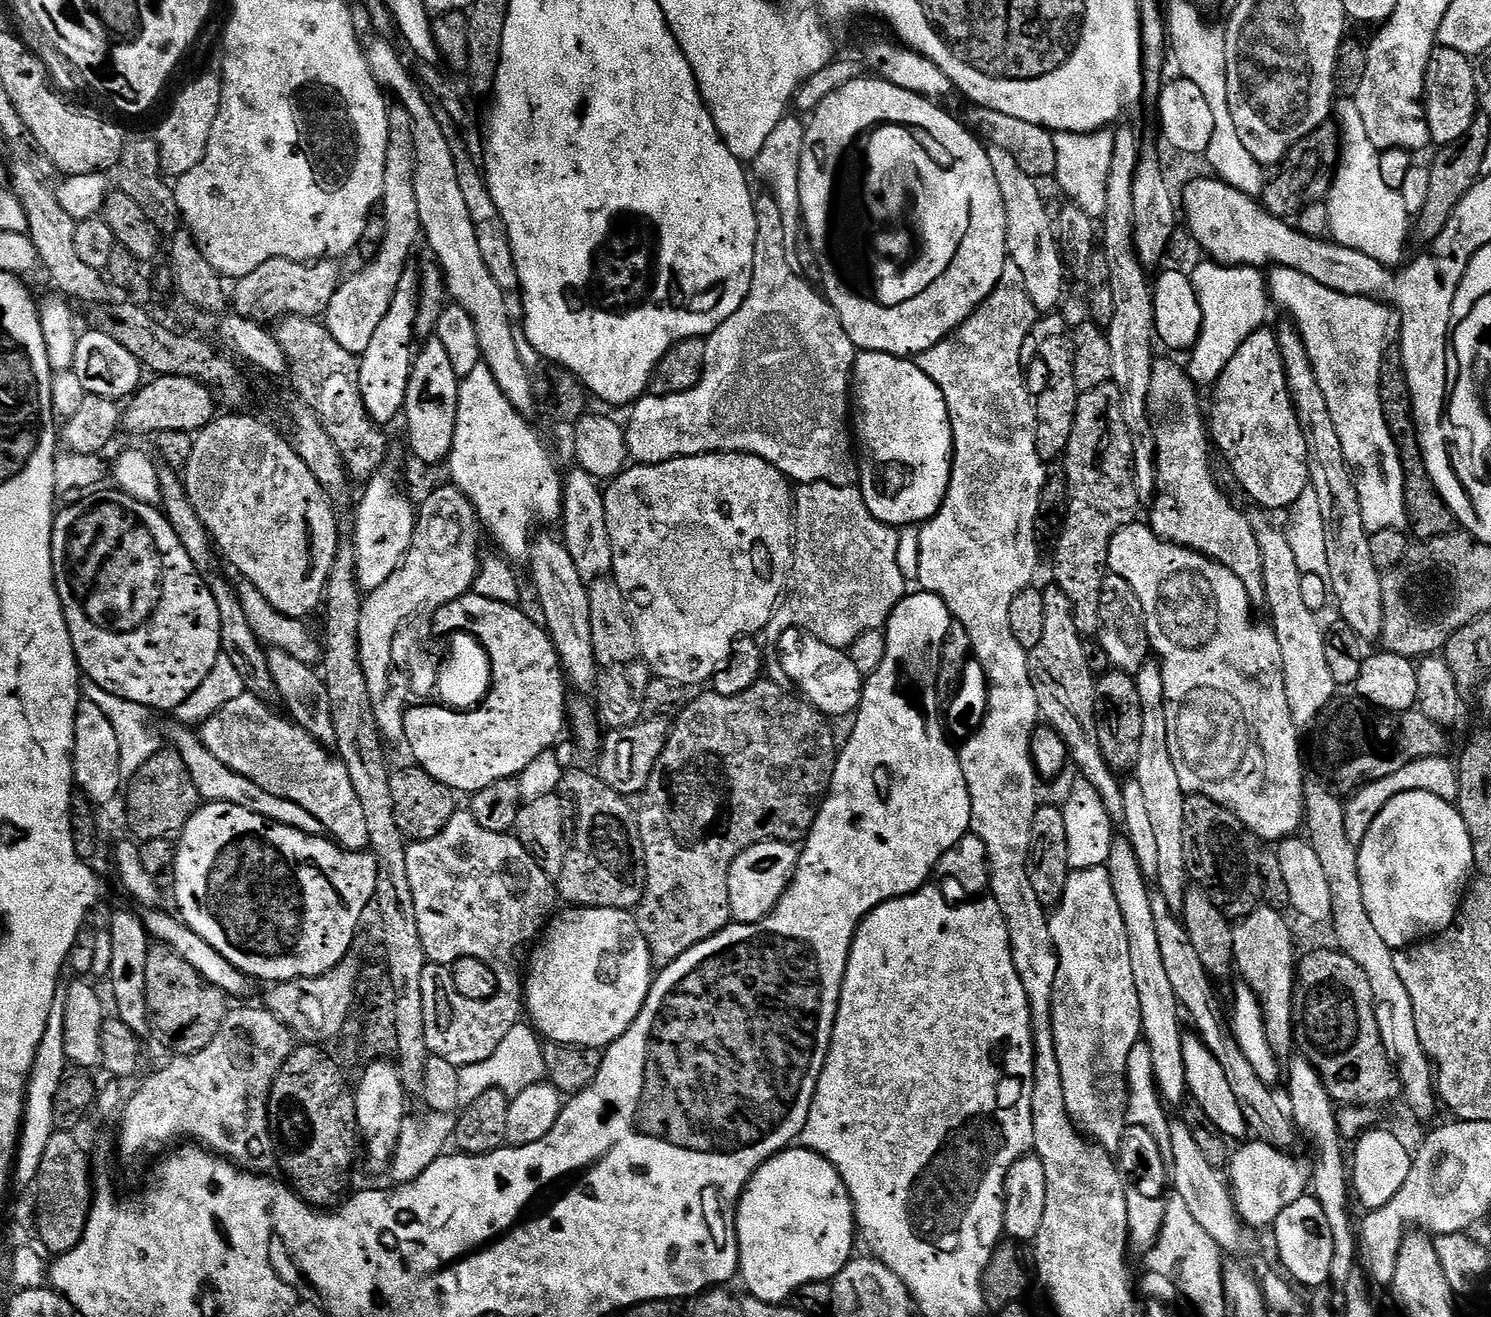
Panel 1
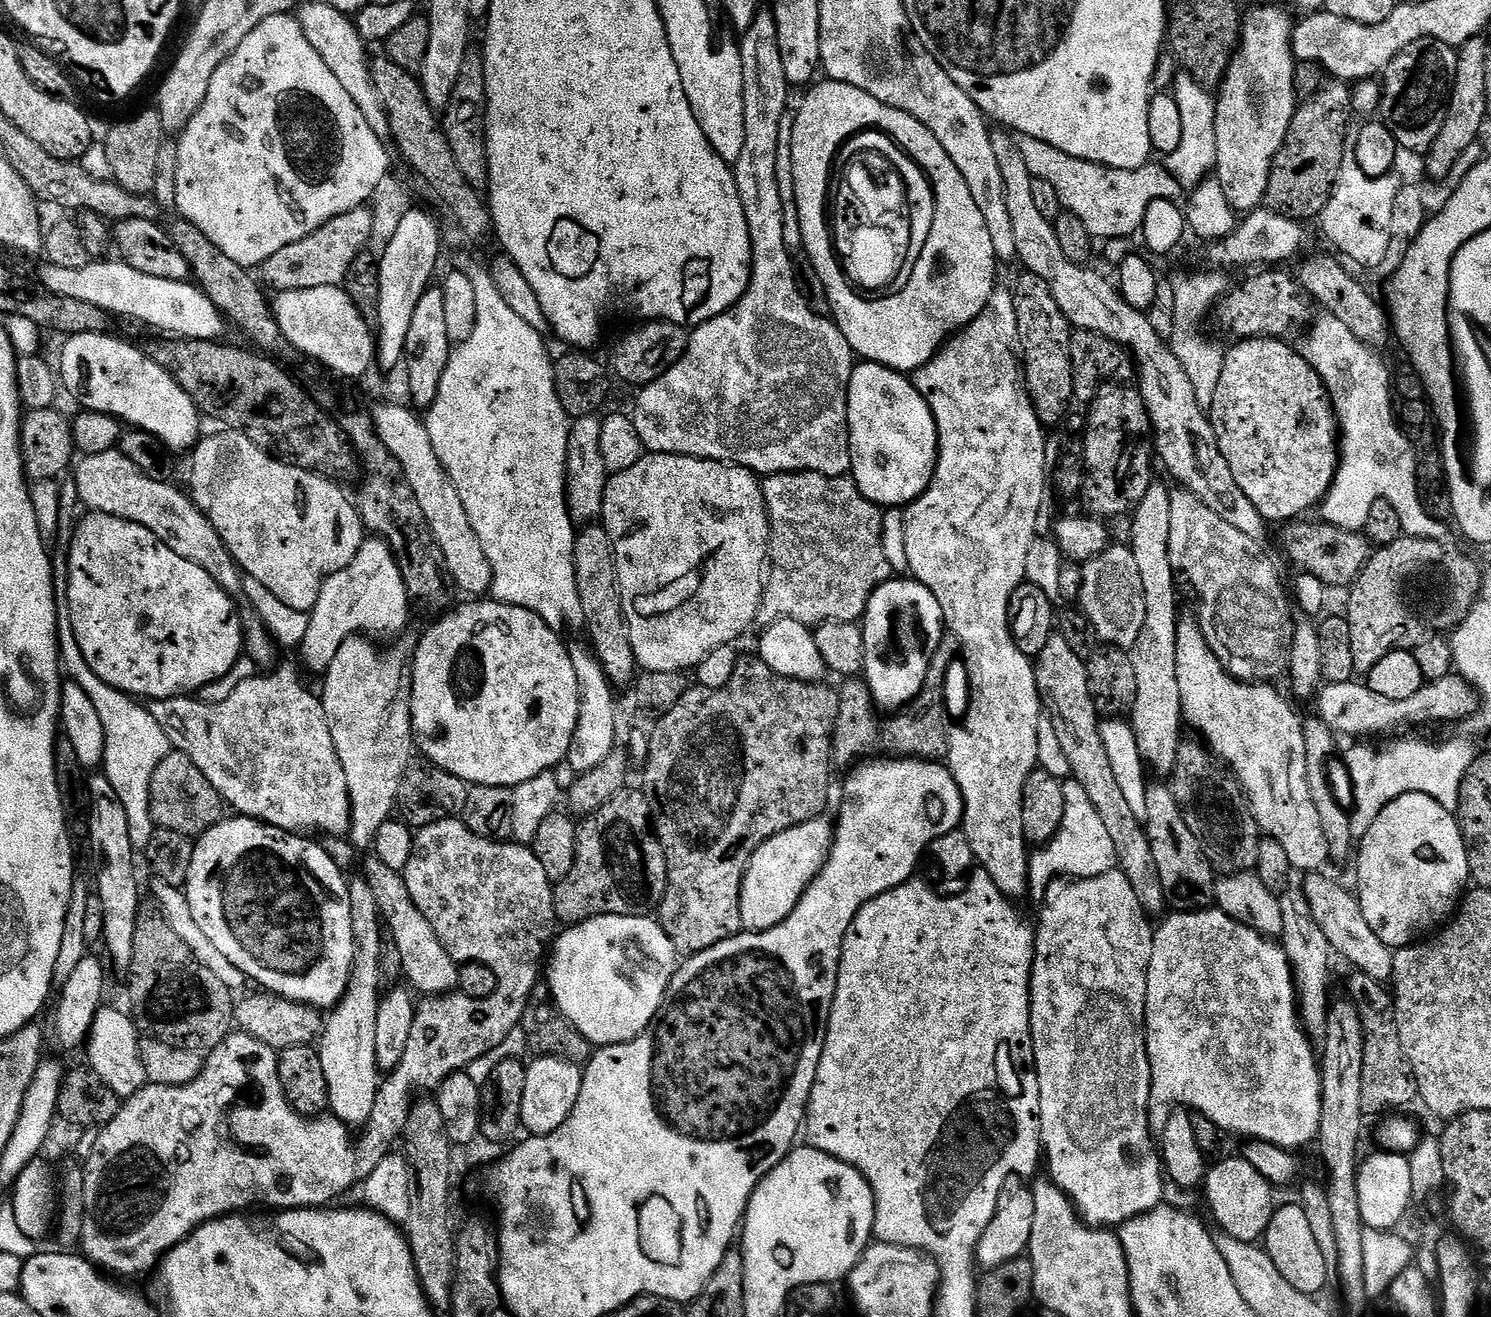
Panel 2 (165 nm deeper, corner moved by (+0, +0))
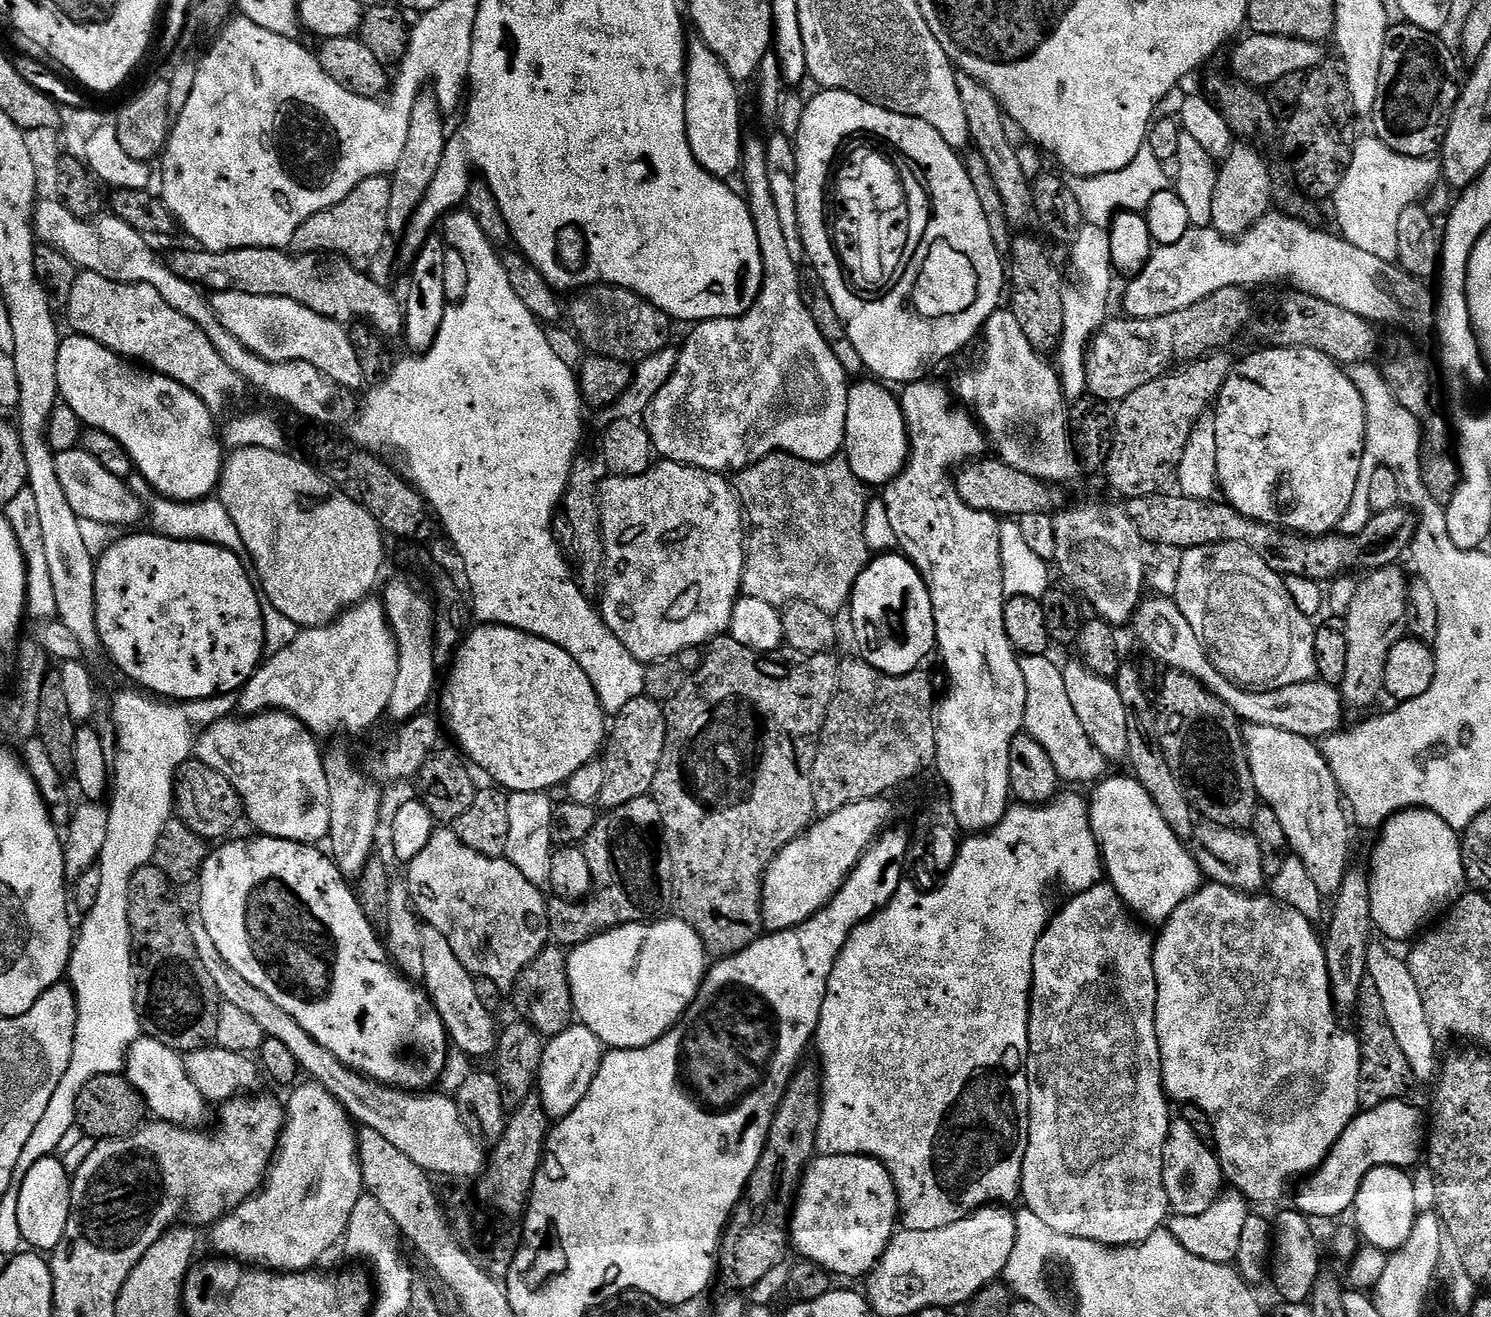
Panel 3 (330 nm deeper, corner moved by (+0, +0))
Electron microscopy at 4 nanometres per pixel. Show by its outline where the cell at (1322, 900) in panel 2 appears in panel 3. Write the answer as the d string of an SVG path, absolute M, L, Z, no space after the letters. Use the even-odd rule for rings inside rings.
M1379 942L1373 943L1368 950L1368 974L1367 979L1378 986L1378 995L1382 997L1382 1006L1386 1009L1386 1018L1390 1022L1390 1030L1394 1030L1394 1038L1398 1046L1402 1046L1402 1054L1406 1054L1406 1062L1410 1062L1410 1070L1417 1081L1428 1080L1437 1075L1438 1060L1436 1064L1437 1037L1433 1036L1430 1030L1430 1022L1426 1022L1426 1006L1422 1002L1422 990L1418 990L1418 982L1414 982L1414 974L1410 974L1407 959L1395 956L1387 952Z

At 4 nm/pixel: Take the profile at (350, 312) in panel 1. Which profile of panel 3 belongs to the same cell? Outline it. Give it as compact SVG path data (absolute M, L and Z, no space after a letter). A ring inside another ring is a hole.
M218 292L211 297L210 303L222 326L226 326L226 330L254 354L270 362L310 362L310 366L322 370L322 374L335 384L349 390L365 387L349 329L336 320L322 318L322 314L314 314L314 310L290 298L258 298L254 294Z

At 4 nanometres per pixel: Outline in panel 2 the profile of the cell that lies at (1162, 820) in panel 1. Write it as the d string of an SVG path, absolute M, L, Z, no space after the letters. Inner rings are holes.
M1153 482L1150 490L1146 490L1146 494L1142 497L1142 502L1136 504L1136 511L1131 513L1130 521L1132 520L1132 541L1130 547L1134 554L1134 563L1138 565L1138 571L1142 577L1142 591L1146 594L1146 622L1142 626L1142 634L1138 634L1138 642L1134 642L1134 646L1130 649L1130 655L1134 662L1134 674L1138 674L1138 694L1136 701L1130 713L1130 723L1134 734L1138 738L1138 750L1142 754L1145 765L1150 766L1156 772L1164 772L1164 774L1171 773L1172 767L1176 765L1176 751L1181 746L1182 735L1180 736L1180 728L1182 729L1182 702L1178 694L1178 670L1176 669L1176 625L1178 623L1178 615L1176 616L1176 584L1178 585L1178 577L1173 572L1170 566L1170 522L1172 521L1172 514L1174 511L1174 503L1172 504L1172 496L1168 493L1168 488L1160 482Z

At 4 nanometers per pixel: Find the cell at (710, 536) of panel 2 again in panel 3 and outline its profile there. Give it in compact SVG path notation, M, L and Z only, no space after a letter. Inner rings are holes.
M661 459L653 463L642 474L633 476L613 476L601 479L600 482L600 532L604 535L604 567L602 569L602 585L604 593L598 600L600 616L610 626L610 630L641 662L671 660L679 657L682 650L700 648L707 645L714 637L727 633L732 621L732 611L742 592L744 579L744 546L746 543L746 517L736 489L728 484L719 472L707 472L701 468L687 468L673 460Z

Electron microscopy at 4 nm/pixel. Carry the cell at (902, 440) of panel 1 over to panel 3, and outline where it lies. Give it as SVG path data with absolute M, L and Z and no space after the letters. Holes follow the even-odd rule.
M867 379L861 384L853 383L848 390L843 455L847 456L850 470L854 470L861 484L883 486L890 483L908 462L908 427L897 393L875 379Z

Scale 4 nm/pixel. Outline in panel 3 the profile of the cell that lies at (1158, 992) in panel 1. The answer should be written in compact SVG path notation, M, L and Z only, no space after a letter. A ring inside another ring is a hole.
M1182 1118L1173 1119L1168 1125L1162 1182L1166 1186L1169 1209L1178 1216L1206 1214L1226 1184L1215 1151L1202 1138L1198 1138L1198 1134L1194 1134L1194 1129Z

